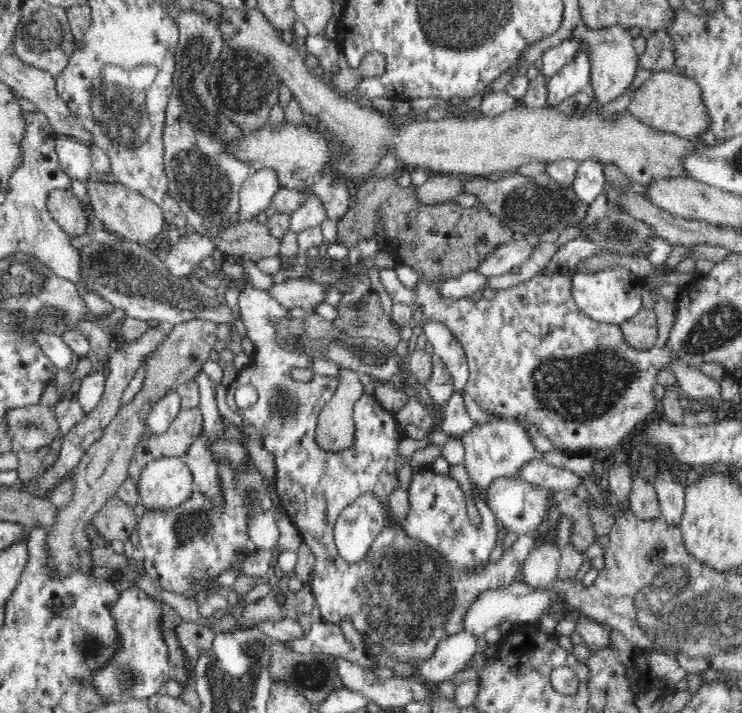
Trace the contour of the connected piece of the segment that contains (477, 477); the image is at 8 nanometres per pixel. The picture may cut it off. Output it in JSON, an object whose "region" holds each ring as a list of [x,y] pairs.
{"region":[[[498,418],[483,426],[475,424],[472,432],[466,432],[464,436],[459,436],[457,439],[460,439],[465,448],[464,464],[470,480],[482,494],[488,490],[495,479],[519,476],[520,468],[536,458],[536,449],[518,420]]]}

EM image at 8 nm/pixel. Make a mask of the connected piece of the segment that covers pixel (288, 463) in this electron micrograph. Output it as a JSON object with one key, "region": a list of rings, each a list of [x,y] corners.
{"region":[[[224,260],[221,272],[222,283],[226,286],[226,290],[239,293],[237,298],[239,314],[247,330],[247,337],[256,346],[254,362],[251,362],[250,367],[239,372],[234,382],[225,389],[228,406],[234,412],[239,411],[235,402],[235,391],[240,384],[254,384],[256,386],[259,397],[258,404],[254,408],[256,416],[244,416],[244,420],[248,418],[254,424],[254,428],[258,428],[262,432],[262,436],[266,440],[264,448],[276,456],[276,496],[280,496],[280,500],[282,500],[280,504],[286,506],[288,516],[292,518],[296,528],[304,536],[304,542],[314,553],[315,565],[309,585],[315,600],[314,603],[320,611],[320,620],[339,625],[340,620],[348,618],[360,633],[365,645],[378,643],[397,661],[414,665],[414,662],[418,662],[418,660],[430,658],[444,638],[463,631],[462,616],[466,614],[466,610],[470,608],[474,598],[478,598],[478,594],[482,594],[486,590],[510,586],[510,582],[519,579],[521,565],[528,558],[530,551],[542,539],[550,537],[552,541],[558,543],[560,548],[570,544],[573,535],[573,522],[565,514],[562,514],[558,518],[558,522],[554,524],[554,530],[549,530],[549,527],[546,526],[532,534],[520,535],[513,545],[503,552],[499,560],[488,562],[485,567],[482,565],[480,569],[466,573],[462,572],[462,569],[449,566],[444,557],[439,556],[438,552],[434,552],[434,549],[428,548],[428,545],[422,544],[422,541],[416,541],[414,538],[406,536],[406,533],[398,528],[398,524],[395,524],[394,519],[390,519],[389,525],[384,525],[384,528],[376,535],[370,550],[362,561],[349,563],[342,559],[336,543],[334,543],[334,524],[336,524],[338,514],[363,495],[374,495],[386,507],[386,511],[389,511],[389,498],[399,486],[396,448],[403,438],[402,430],[397,424],[393,412],[386,411],[374,396],[364,393],[358,398],[353,410],[354,425],[356,425],[355,443],[350,448],[336,453],[320,449],[315,443],[317,417],[329,397],[335,394],[334,384],[330,384],[330,382],[334,382],[334,378],[314,374],[311,370],[313,364],[310,361],[310,356],[296,350],[286,351],[286,348],[277,342],[278,337],[285,337],[287,329],[294,328],[298,324],[292,322],[288,309],[270,297],[266,289],[258,289],[250,281],[244,283],[246,272],[242,265],[231,260]]]}

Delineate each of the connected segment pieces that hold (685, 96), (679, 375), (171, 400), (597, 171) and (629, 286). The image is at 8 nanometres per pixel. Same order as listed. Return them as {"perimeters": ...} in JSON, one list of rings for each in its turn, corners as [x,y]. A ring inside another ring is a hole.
{"perimeters":[[[[658,71],[633,92],[628,112],[657,131],[695,141],[698,134],[710,126],[710,117],[706,116],[700,94],[702,91],[694,79],[677,71]]],[[[674,361],[672,373],[680,384],[681,393],[690,399],[703,401],[708,398],[721,397],[721,387],[716,380],[704,376],[698,367],[684,365],[681,361]]],[[[177,390],[167,391],[162,399],[152,400],[150,410],[146,412],[148,428],[154,432],[154,435],[164,434],[181,410],[181,399]]],[[[596,158],[579,162],[571,187],[580,201],[588,206],[602,194],[606,182],[605,168]]],[[[622,266],[588,274],[573,271],[570,286],[571,296],[583,313],[595,321],[612,325],[621,325],[640,312],[644,290],[642,279]]]]}

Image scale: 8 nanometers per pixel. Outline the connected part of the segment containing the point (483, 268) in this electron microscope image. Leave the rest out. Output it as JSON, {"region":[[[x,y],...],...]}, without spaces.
{"region":[[[513,240],[512,242],[504,242],[498,246],[475,270],[484,276],[502,276],[510,272],[513,266],[520,267],[530,258],[534,247],[528,244],[528,241]]]}

